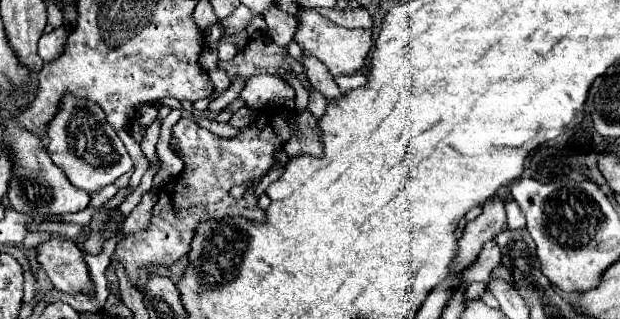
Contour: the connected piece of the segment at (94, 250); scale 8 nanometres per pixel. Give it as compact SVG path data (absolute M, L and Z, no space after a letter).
M103 231L101 233L93 233L87 241L85 241L85 253L89 253L89 255L99 255L101 253L101 249L103 249Z

